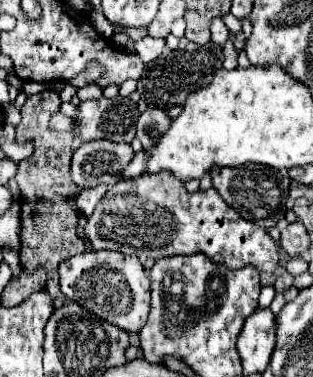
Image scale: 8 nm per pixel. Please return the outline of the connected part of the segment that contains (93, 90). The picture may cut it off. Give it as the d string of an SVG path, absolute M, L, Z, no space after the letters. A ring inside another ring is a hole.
M89 84L86 85L77 91L77 96L80 101L85 100L95 100L100 98L103 95L103 89L101 89L98 85Z

